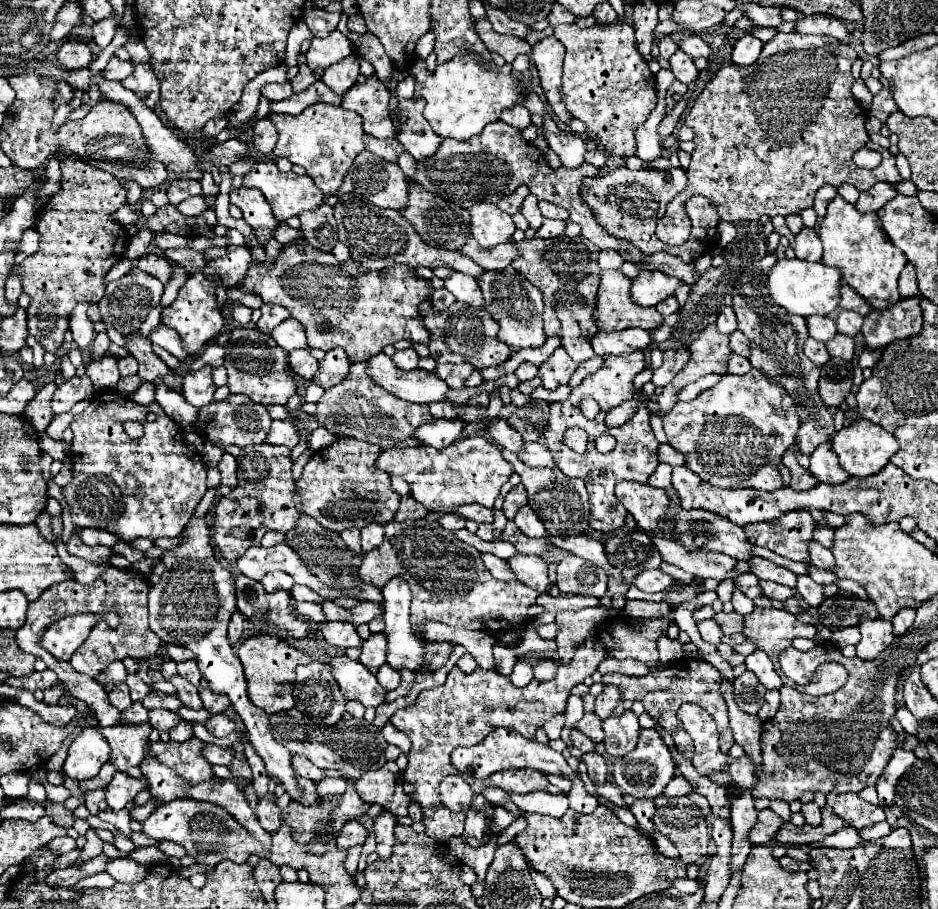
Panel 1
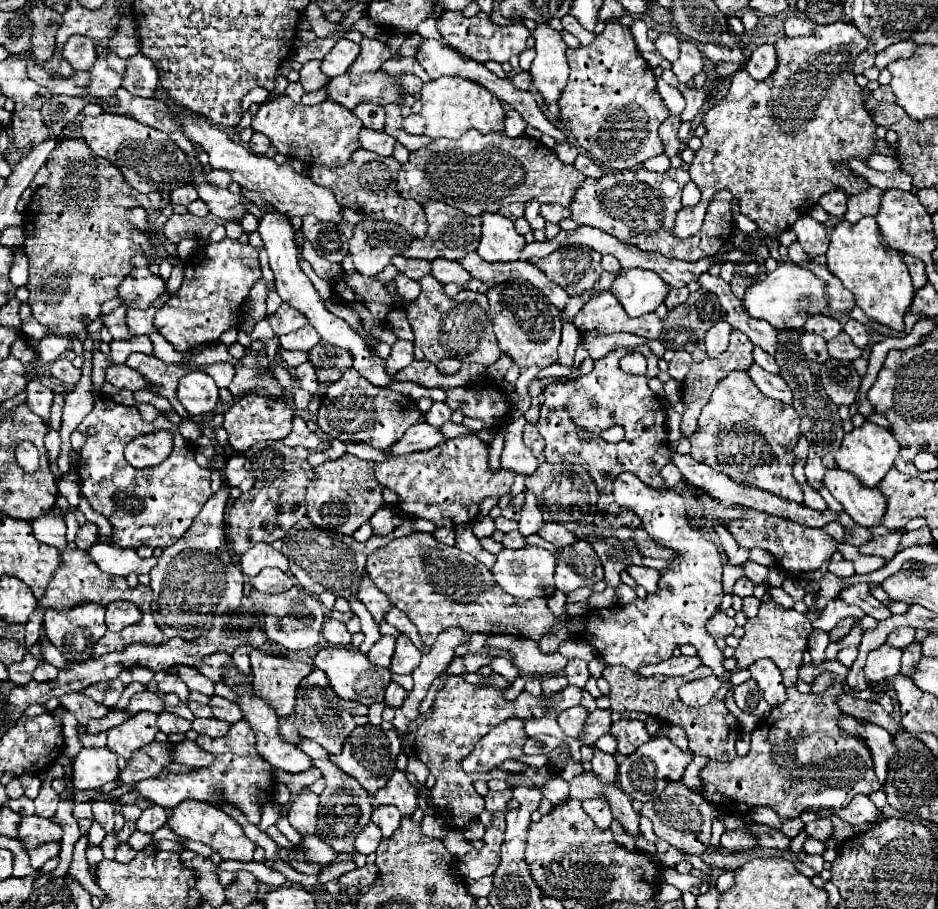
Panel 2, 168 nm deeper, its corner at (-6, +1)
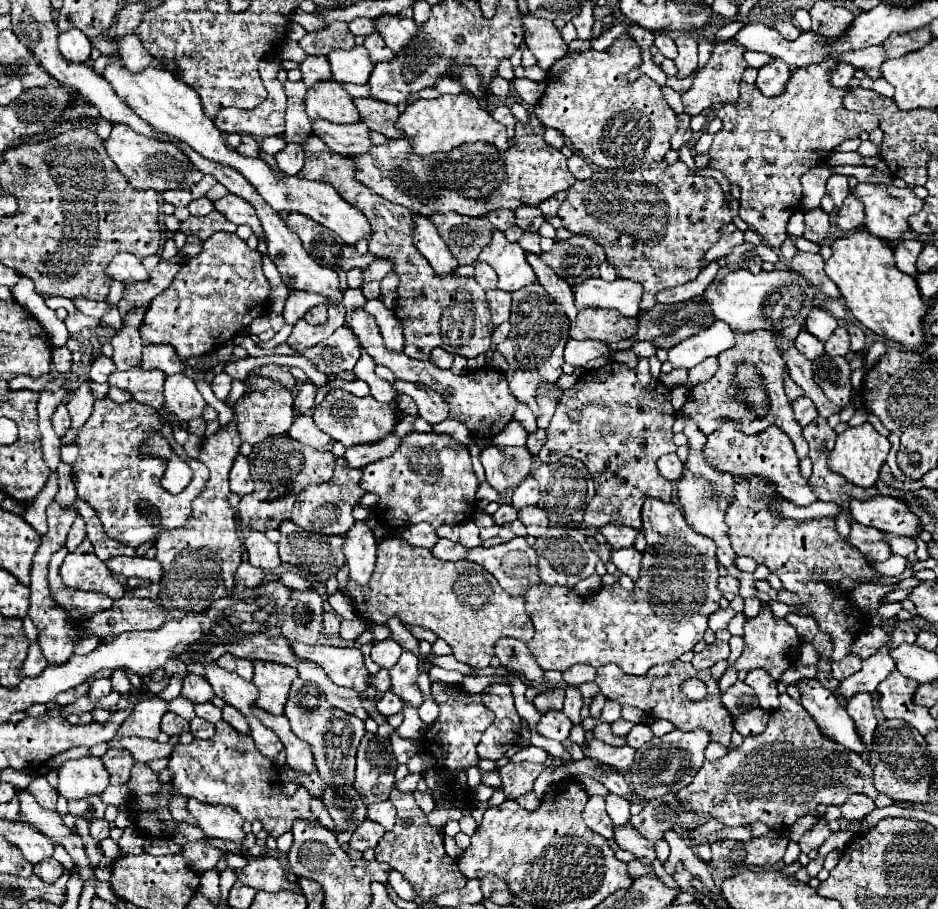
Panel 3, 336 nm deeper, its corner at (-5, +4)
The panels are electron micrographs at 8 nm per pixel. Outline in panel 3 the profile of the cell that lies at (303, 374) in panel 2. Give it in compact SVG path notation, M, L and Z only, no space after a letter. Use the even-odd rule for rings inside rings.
M303 382L303 384L299 386L299 394L297 394L295 402L293 402L293 414L299 416L299 414L307 412L307 410L313 408L313 406L315 406L315 384Z

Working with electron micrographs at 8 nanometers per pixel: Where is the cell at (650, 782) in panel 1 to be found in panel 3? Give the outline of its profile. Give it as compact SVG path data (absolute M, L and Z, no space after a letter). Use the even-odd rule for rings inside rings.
M675 728L665 736L659 736L659 738L655 736L649 744L637 750L635 764L631 772L625 776L625 780L629 782L633 792L645 800L661 798L665 794L677 794L681 788L689 786L689 782L693 780L693 774L697 774L697 770L703 766L703 760L705 760L703 752L709 742L711 738L705 728L697 728L691 732L683 732Z

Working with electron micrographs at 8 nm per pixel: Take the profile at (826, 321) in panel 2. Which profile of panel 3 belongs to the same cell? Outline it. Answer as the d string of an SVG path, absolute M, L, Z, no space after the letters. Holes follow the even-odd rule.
M813 308L811 314L809 314L809 318L805 320L805 330L811 332L821 342L825 342L835 332L837 326L839 326L837 320L829 312L825 312L821 308Z

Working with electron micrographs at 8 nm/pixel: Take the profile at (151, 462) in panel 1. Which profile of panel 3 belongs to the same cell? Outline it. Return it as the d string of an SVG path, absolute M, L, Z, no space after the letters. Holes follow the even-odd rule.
M109 398L95 400L93 414L79 430L77 444L79 456L73 462L77 496L97 512L109 538L131 548L139 548L141 544L155 540L163 530L185 526L193 498L197 498L209 478L209 470L199 460L187 456L185 448L175 442L171 424L163 424L151 406L135 400L123 404L115 404ZM157 431L193 470L191 484L177 496L169 494L159 484L167 468L167 460L139 452L139 446L149 440L149 433Z

